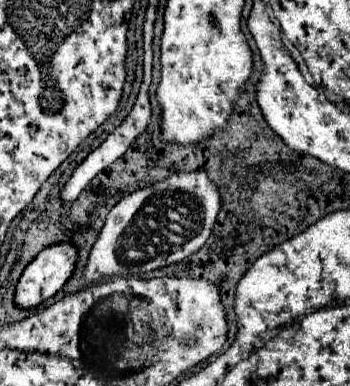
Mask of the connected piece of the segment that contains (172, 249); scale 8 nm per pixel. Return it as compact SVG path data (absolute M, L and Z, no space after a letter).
M175 173L151 187L137 189L109 211L89 253L83 279L91 285L113 275L137 277L179 263L205 245L217 213L219 193L215 185L211 185L207 173Z

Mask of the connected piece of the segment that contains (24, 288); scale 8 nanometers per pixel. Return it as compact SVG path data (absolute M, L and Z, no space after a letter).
M57 243L43 249L23 271L15 291L17 309L35 309L53 297L71 277L77 261L73 243Z

